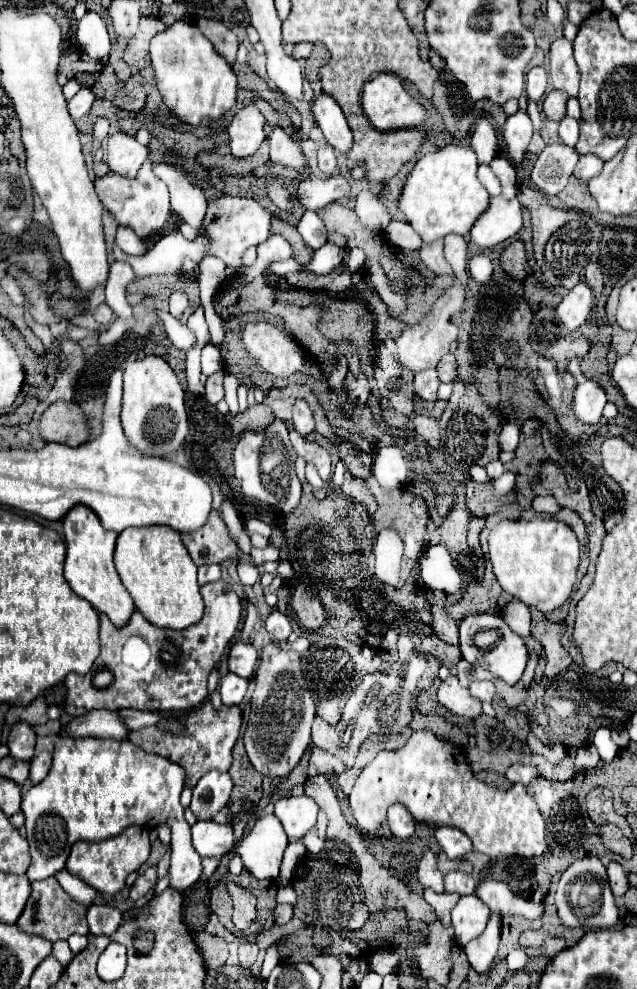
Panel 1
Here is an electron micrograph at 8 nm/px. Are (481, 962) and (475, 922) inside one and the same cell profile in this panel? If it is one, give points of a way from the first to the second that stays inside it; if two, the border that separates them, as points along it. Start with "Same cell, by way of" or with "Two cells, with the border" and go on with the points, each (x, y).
Two cells, with the border (463, 947), (482, 934), (486, 929), (491, 914)

